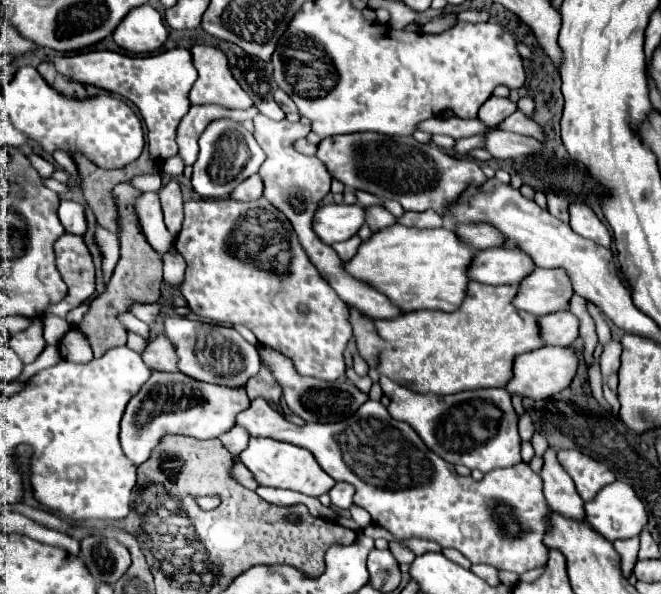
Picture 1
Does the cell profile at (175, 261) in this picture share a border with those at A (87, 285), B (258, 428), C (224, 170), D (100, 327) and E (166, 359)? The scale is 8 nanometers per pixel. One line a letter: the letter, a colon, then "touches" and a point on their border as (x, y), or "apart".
A: apart
B: apart
C: apart
D: touches (162, 265)
E: apart

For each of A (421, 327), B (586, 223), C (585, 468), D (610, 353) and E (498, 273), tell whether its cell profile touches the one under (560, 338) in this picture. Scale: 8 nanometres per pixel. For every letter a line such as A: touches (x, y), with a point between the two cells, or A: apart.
A: touches (538, 332)
B: apart
C: apart
D: apart
E: apart

